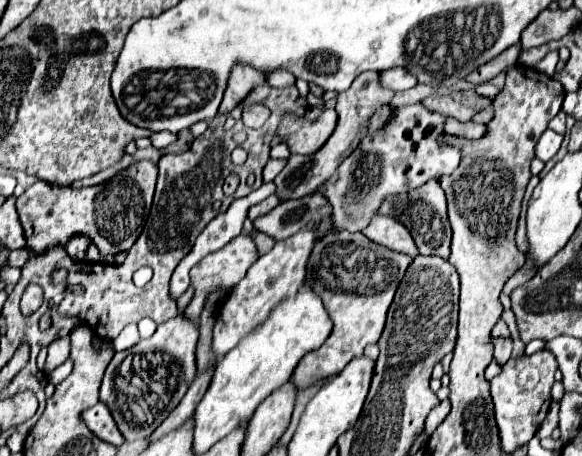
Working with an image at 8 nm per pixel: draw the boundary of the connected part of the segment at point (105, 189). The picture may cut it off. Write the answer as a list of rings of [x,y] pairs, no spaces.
[[[138,161],[128,169],[116,173],[110,181],[84,189],[64,187],[64,191],[60,191],[60,187],[48,187],[48,183],[36,181],[16,199],[16,211],[24,229],[26,247],[34,255],[44,255],[56,245],[66,247],[68,239],[74,235],[84,235],[98,247],[98,261],[108,263],[110,255],[128,251],[140,237],[152,207],[156,175],[156,163]]]

